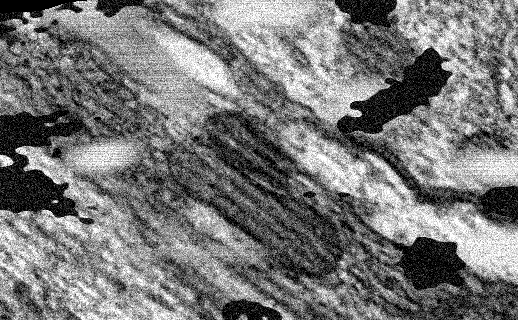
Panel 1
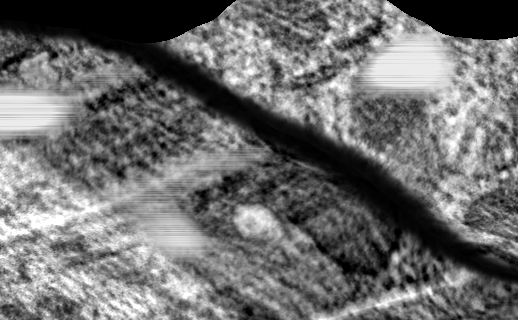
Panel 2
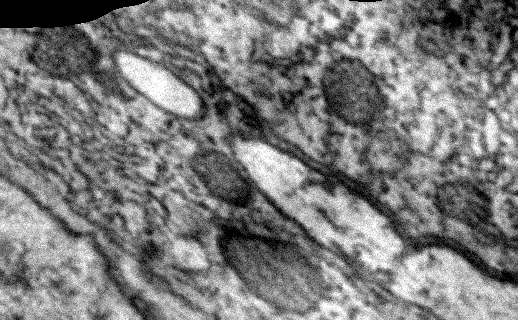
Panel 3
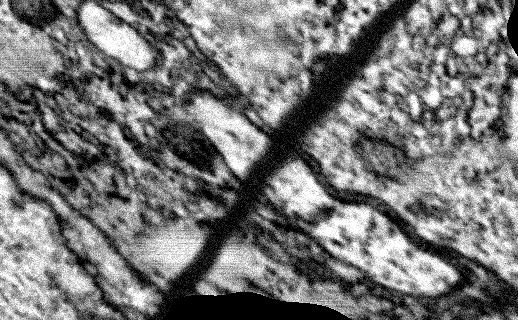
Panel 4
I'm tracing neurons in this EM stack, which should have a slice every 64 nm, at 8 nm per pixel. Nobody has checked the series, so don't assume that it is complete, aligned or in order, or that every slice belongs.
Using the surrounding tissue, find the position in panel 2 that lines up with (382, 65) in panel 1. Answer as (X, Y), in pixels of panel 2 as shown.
(398, 116)

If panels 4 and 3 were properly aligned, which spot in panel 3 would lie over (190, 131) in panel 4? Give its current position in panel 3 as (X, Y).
(219, 161)

